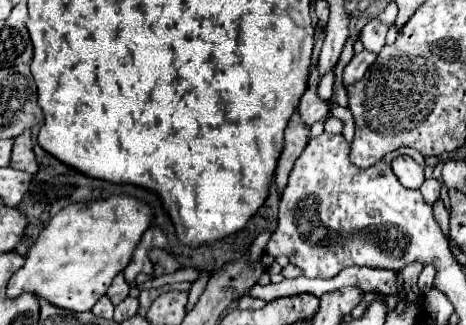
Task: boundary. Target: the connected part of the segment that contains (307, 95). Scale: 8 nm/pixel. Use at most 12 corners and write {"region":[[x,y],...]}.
{"region":[[316,66],[300,106],[308,126],[326,118],[328,104],[318,96],[320,74]]}

